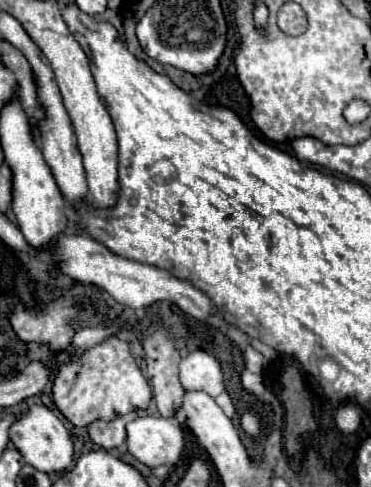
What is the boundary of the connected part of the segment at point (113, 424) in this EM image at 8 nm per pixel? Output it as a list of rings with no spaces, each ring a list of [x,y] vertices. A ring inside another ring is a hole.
[[[122,417],[112,421],[94,421],[88,425],[88,435],[96,445],[104,447],[106,451],[116,449],[126,439],[126,421]]]

